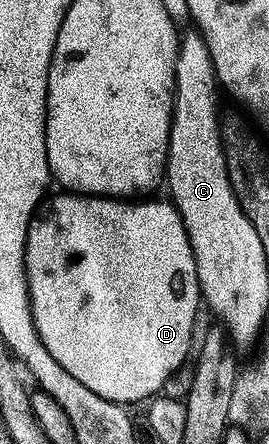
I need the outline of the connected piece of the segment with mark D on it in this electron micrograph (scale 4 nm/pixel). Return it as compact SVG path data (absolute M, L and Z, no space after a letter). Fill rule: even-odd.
M59 191L56 197L48 196L40 204L31 219L27 232L25 247L25 271L27 286L31 296L33 323L37 327L37 335L45 347L49 347L49 355L73 375L80 383L85 383L89 391L101 395L101 399L128 403L127 401L146 402L162 390L165 379L173 375L173 371L184 368L187 352L191 349L191 336L195 333L195 316L201 309L201 294L197 279L197 263L193 259L193 247L189 247L189 235L185 231L185 223L170 200L147 201L151 199L120 199L118 197L101 197L98 195L80 195L70 191Z

